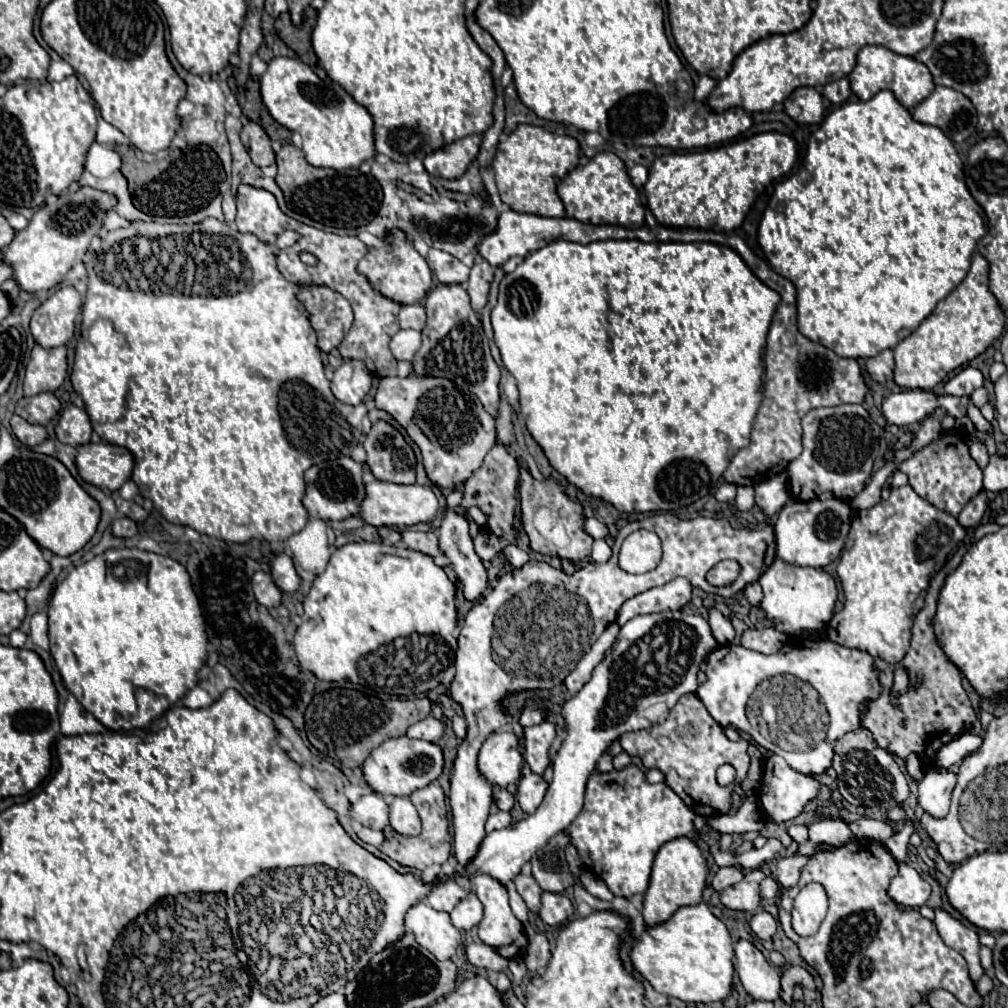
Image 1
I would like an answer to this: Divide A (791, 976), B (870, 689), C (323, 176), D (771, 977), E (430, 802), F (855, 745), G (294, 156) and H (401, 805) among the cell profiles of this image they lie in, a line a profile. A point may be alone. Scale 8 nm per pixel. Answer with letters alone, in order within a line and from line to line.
A
B
C G
D
E
F
H

